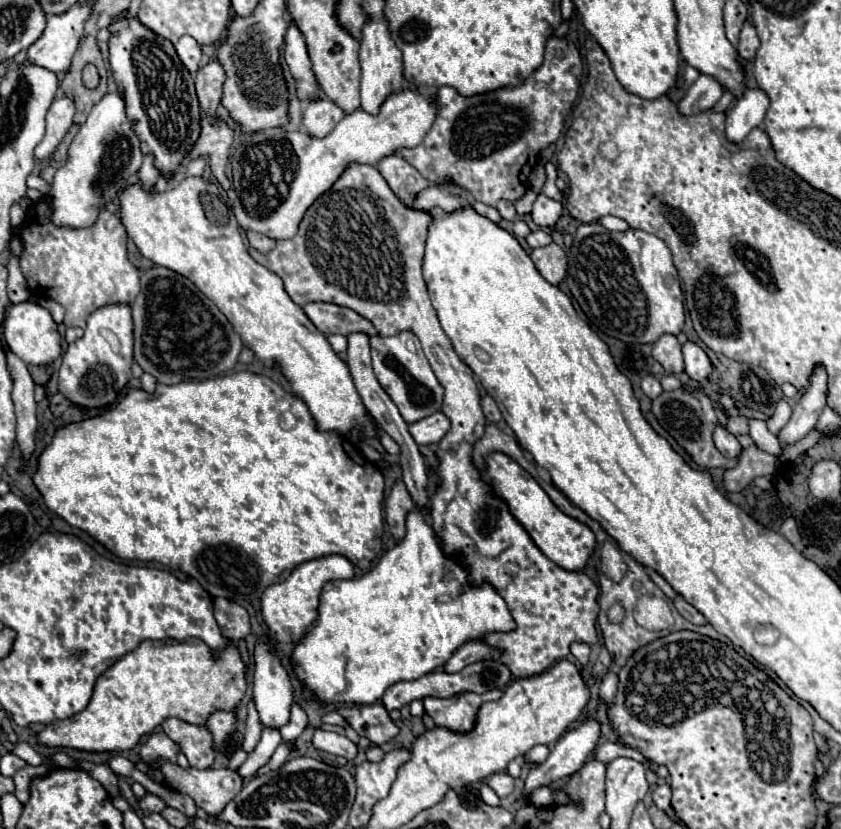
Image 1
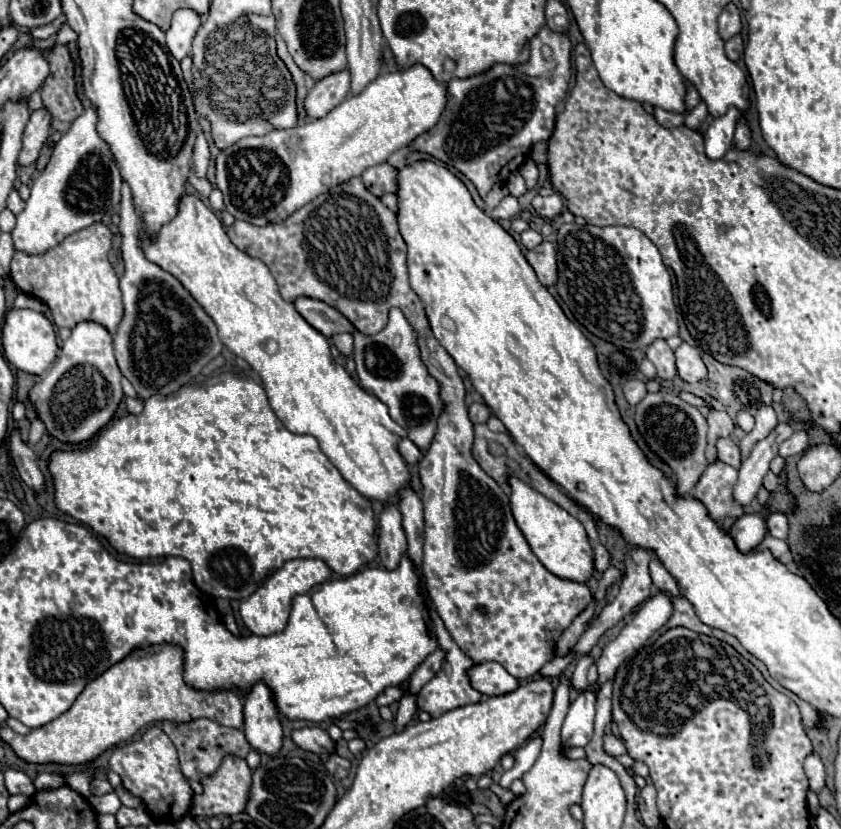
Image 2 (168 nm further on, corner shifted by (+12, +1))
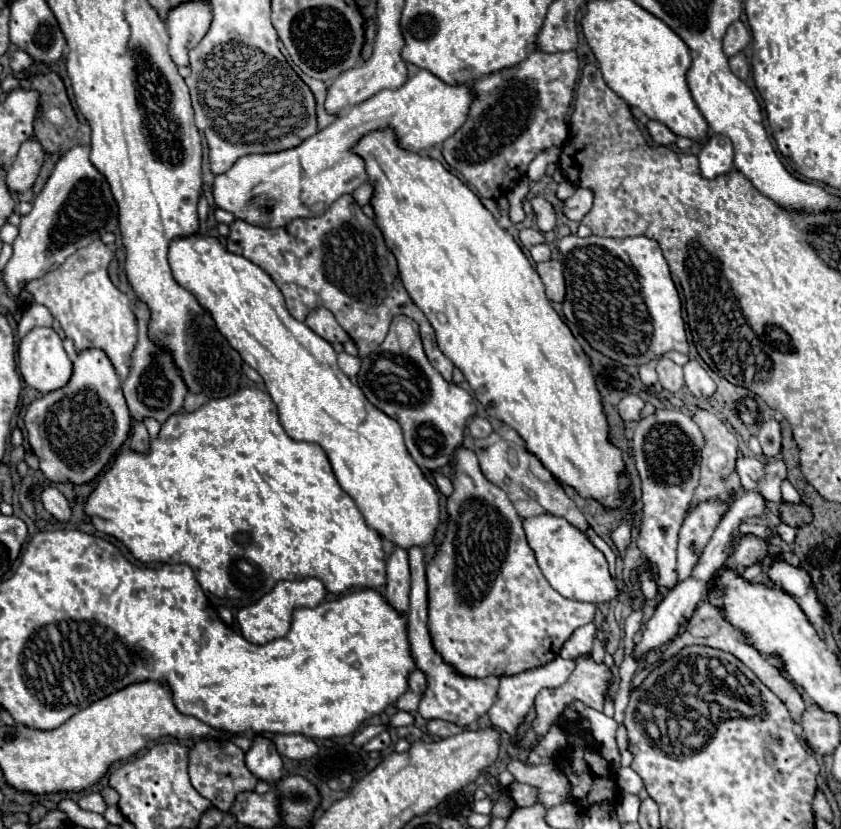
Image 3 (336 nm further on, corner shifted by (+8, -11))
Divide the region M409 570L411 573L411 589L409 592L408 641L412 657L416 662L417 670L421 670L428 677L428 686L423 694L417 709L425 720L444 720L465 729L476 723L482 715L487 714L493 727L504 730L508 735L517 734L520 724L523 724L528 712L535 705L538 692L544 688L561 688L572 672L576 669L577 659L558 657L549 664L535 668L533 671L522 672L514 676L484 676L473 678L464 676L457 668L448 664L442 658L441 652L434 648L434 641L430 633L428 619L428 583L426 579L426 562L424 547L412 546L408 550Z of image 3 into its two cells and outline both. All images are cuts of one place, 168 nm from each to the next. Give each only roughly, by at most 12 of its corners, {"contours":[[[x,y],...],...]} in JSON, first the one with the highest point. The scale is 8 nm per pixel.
{"contours":[[[424,547],[407,551],[408,641],[428,686],[417,712],[465,729],[499,676],[464,676],[434,648]],[[558,657],[499,677],[487,716],[517,734],[544,688],[561,688],[577,659]]]}

